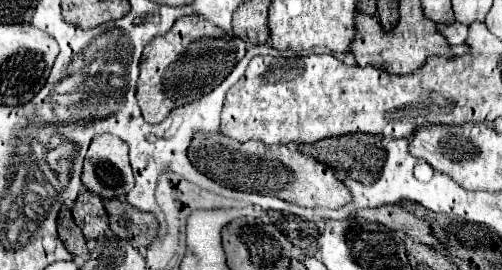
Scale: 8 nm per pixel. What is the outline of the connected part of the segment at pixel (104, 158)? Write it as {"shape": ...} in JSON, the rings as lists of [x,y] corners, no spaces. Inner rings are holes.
{"shape":[[[112,134],[96,136],[84,158],[82,184],[100,198],[124,196],[134,186],[128,146]]]}

